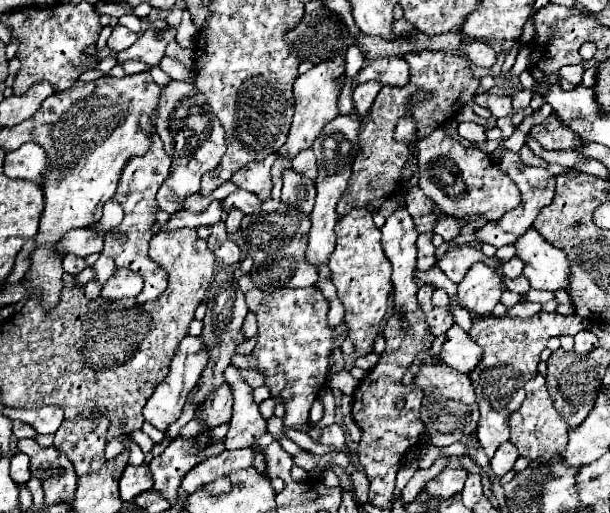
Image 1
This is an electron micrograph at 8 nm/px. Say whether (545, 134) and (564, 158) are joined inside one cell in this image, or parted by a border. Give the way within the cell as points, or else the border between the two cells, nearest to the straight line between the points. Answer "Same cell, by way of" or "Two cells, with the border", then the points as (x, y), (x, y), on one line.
Two cells, with the border (528, 133), (529, 136), (537, 140), (537, 142), (539, 142), (539, 144), (541, 144), (541, 146), (545, 148), (545, 150), (578, 150)

